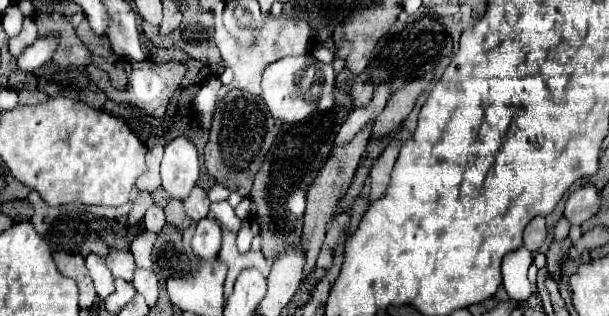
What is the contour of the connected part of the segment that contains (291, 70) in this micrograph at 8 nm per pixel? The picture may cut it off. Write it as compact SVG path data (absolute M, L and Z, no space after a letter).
M310 53L306 55L288 55L266 65L262 73L262 99L268 105L268 111L274 119L286 123L298 123L312 113L326 111L334 105L334 69L316 61Z

